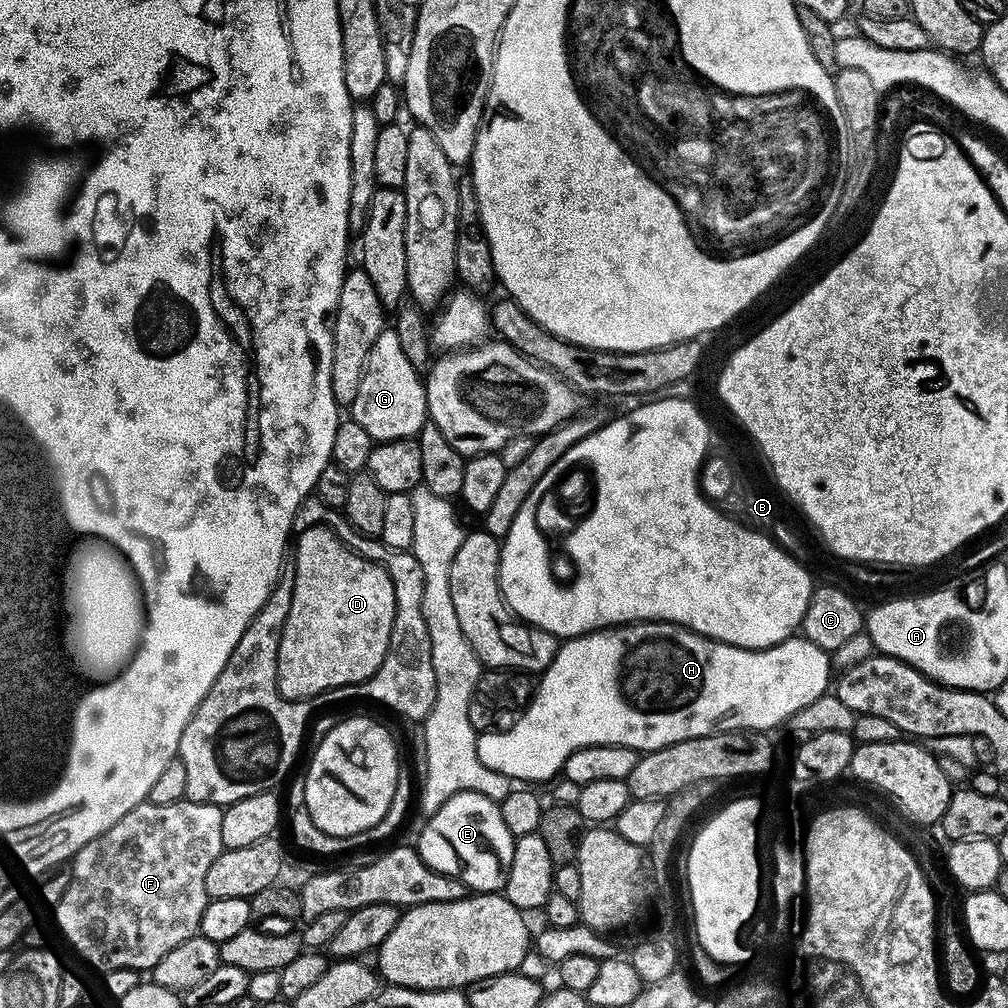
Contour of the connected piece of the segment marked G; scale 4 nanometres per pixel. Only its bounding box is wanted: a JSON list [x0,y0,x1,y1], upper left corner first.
[350,330,429,442]

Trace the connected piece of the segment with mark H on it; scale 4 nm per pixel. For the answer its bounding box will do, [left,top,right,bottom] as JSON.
[476,620,830,782]

